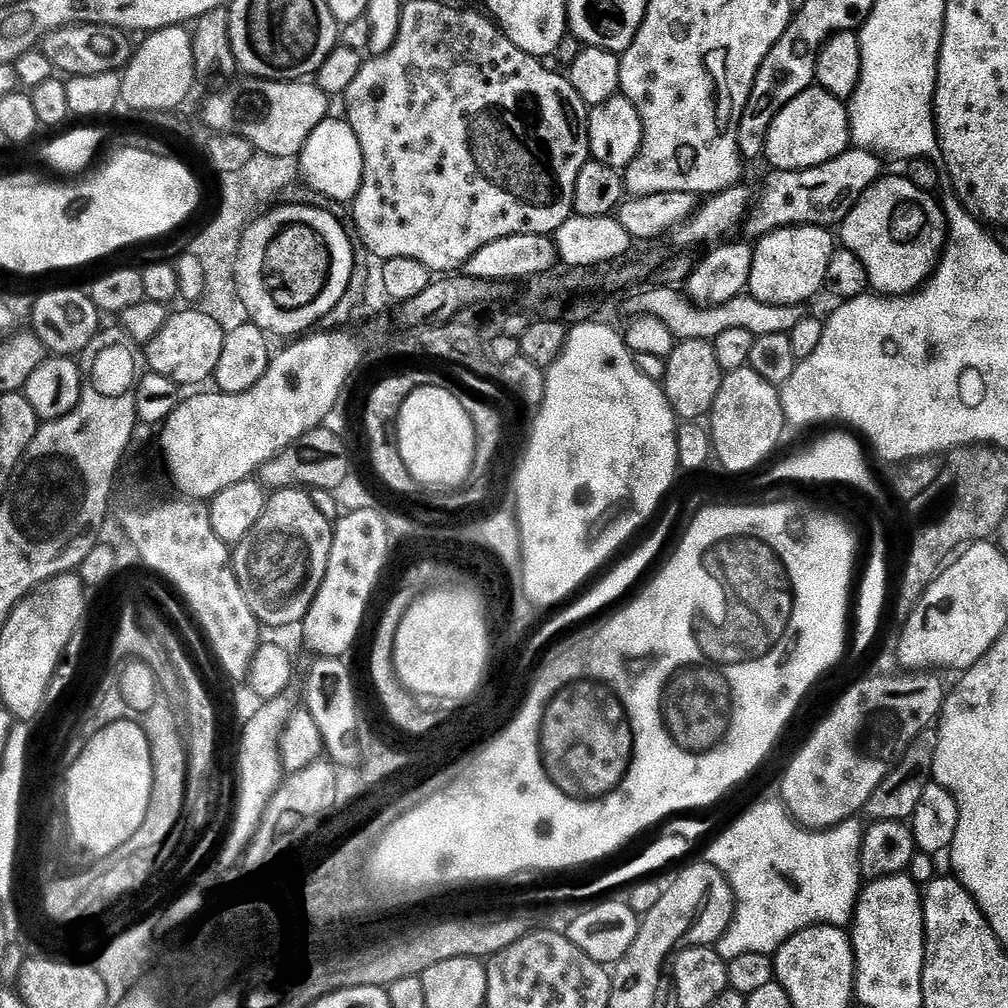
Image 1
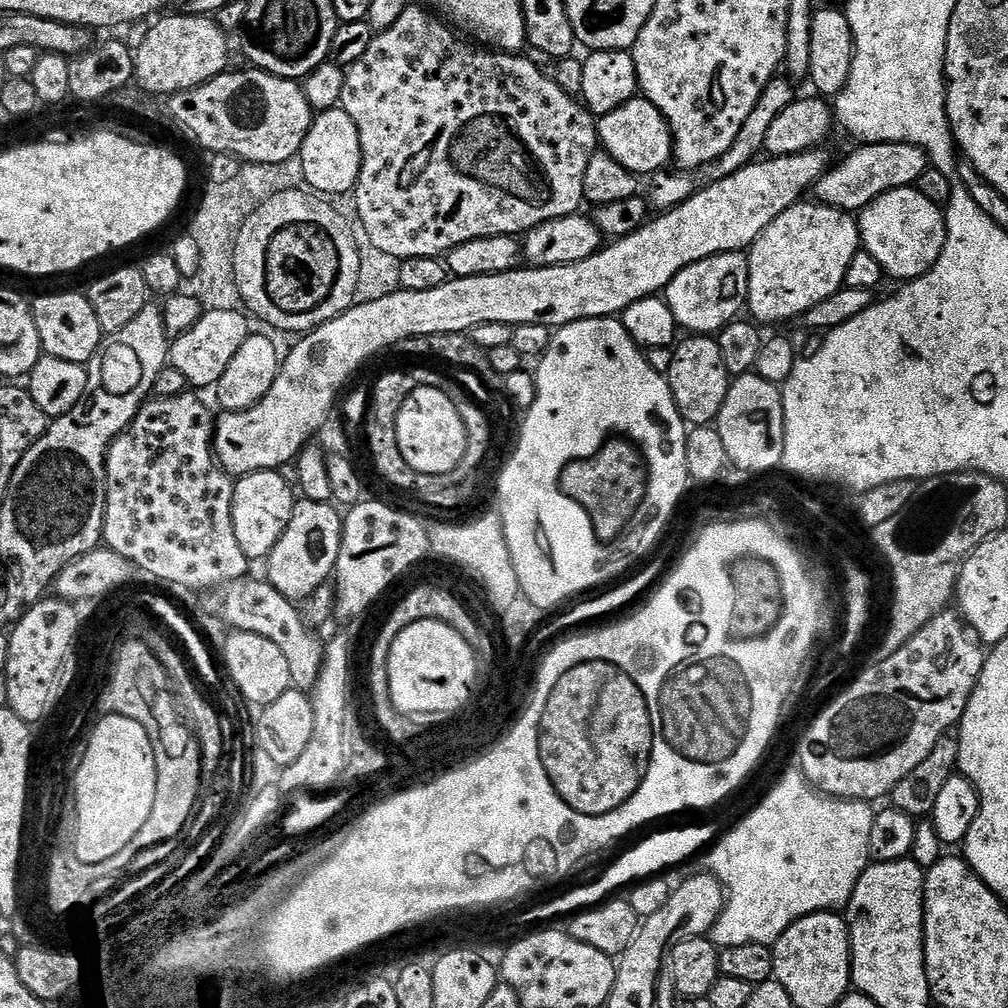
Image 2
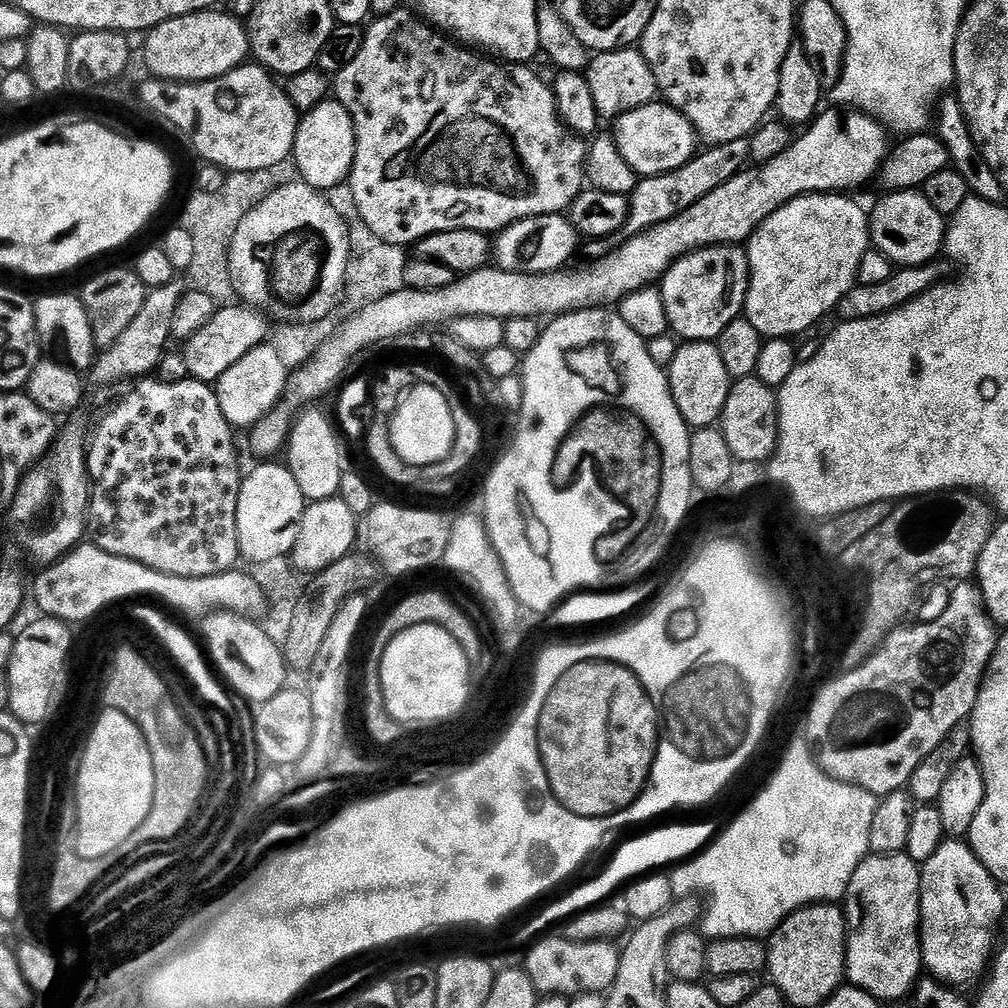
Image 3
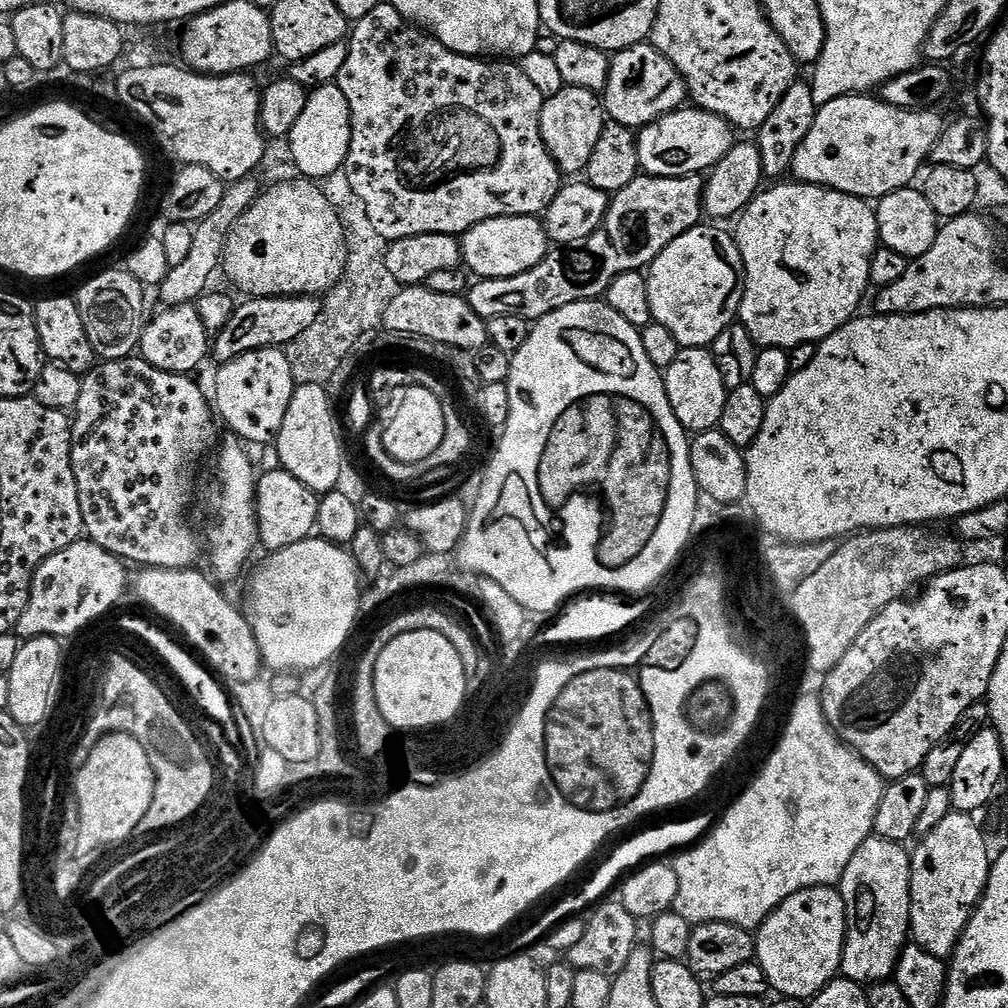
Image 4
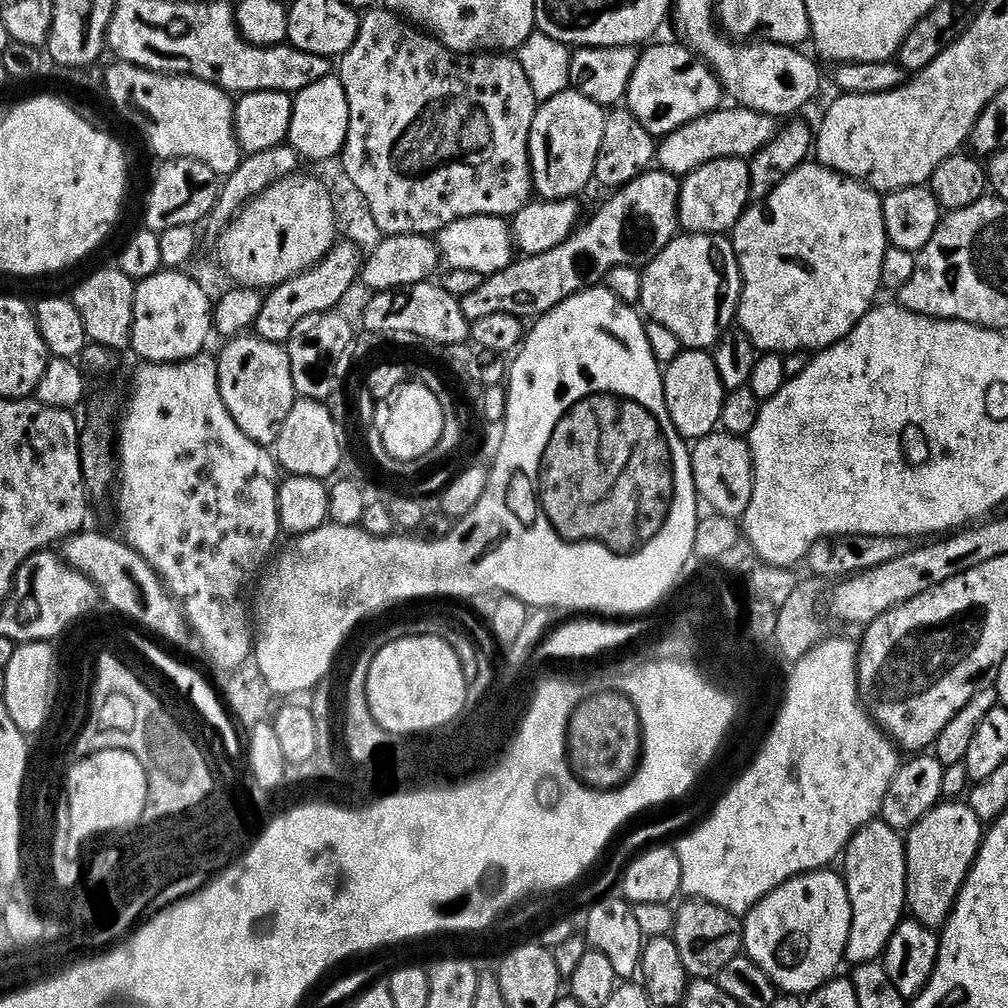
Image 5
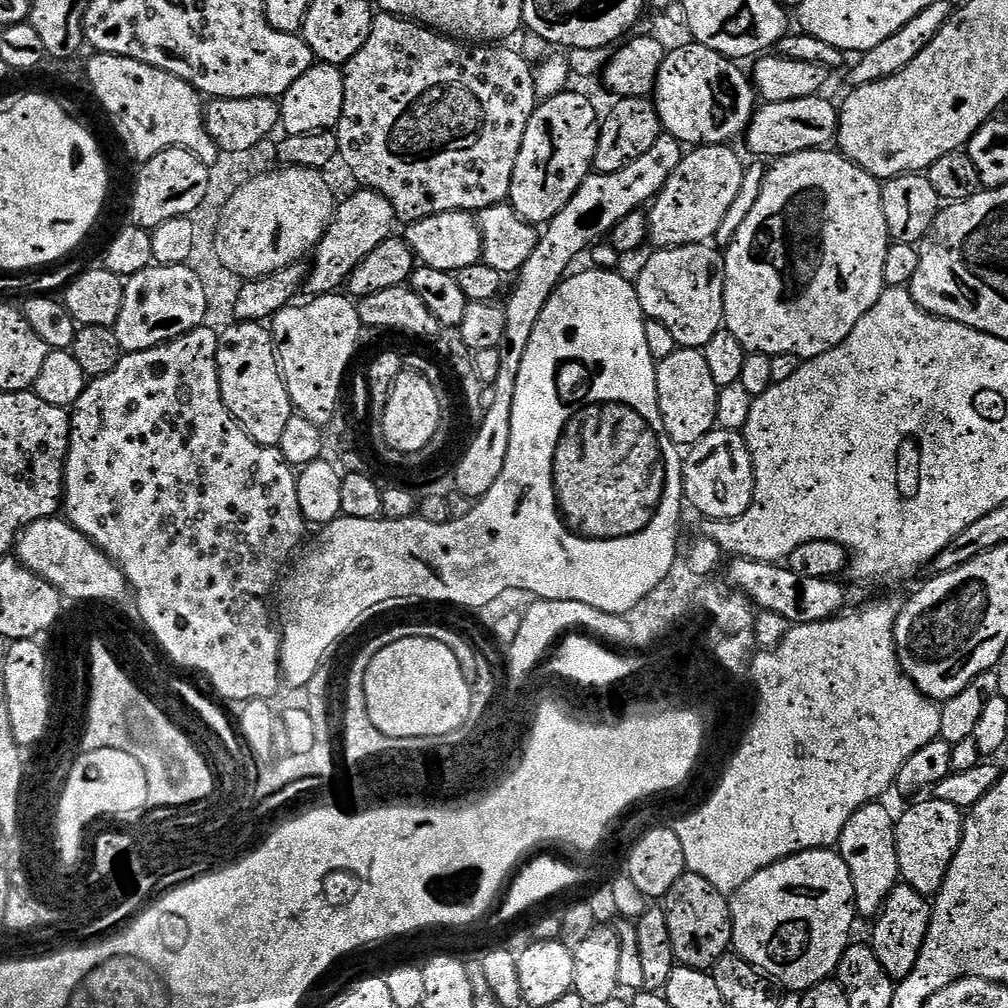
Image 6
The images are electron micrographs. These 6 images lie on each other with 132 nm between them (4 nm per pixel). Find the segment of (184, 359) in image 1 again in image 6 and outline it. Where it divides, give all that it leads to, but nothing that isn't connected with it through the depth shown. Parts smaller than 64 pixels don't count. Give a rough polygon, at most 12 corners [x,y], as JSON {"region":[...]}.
{"region":[[359,190],[340,202],[311,257],[307,291],[339,293],[397,227]]}

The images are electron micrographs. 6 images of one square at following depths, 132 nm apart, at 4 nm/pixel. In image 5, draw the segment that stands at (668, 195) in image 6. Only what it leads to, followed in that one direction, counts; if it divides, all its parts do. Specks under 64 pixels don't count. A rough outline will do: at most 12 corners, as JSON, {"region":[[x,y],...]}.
{"region":[[747,159],[698,166],[680,185],[680,228],[731,233],[749,207]]}

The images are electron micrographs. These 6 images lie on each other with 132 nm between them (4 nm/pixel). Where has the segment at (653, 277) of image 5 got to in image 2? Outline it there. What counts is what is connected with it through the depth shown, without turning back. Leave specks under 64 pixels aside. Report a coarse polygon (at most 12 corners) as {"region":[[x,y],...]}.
{"region":[[723,252],[686,266],[662,298],[688,334],[741,315],[748,258]]}

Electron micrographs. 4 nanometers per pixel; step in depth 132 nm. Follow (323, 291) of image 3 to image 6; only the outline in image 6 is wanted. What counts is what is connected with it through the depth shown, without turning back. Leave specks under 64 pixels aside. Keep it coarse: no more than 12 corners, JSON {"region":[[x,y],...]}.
{"region":[[280,166],[222,205],[244,280],[303,261],[337,207],[323,171]]}

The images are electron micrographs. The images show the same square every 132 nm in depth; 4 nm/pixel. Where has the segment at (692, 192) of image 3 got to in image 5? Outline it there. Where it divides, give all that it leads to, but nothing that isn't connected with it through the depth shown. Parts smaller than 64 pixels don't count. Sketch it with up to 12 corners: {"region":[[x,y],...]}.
{"region":[[643,172],[571,238],[459,297],[539,318],[676,239],[681,181]]}

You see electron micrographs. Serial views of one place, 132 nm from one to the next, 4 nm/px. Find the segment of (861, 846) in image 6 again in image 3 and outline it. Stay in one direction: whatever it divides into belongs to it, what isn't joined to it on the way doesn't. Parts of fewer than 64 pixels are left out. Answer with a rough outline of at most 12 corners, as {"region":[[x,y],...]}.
{"region":[[869,854],[842,907],[846,980],[881,1002],[922,976],[920,870]]}

